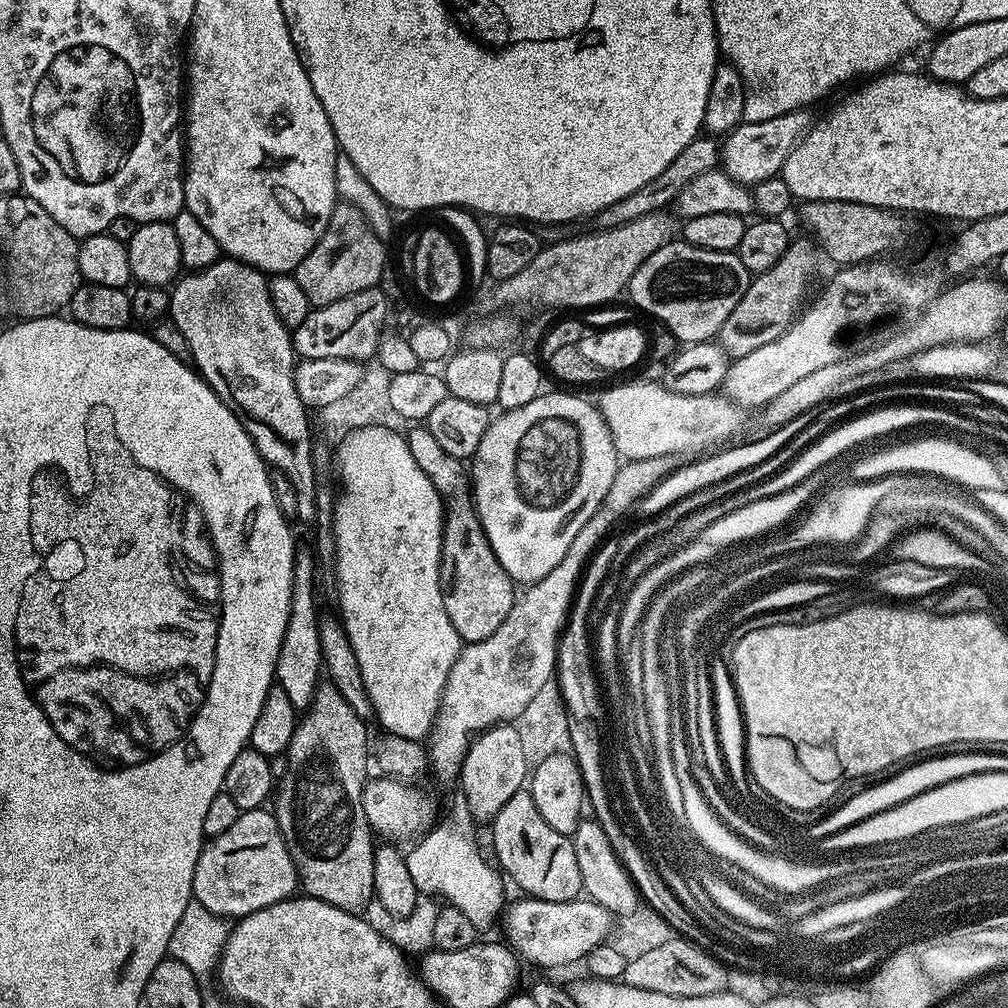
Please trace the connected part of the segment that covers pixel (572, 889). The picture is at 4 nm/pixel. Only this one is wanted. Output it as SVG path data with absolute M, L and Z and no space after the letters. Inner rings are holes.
M531 791L516 792L514 798L507 800L502 810L498 810L490 827L492 827L492 844L496 847L495 863L509 881L512 879L524 891L521 893L527 894L531 899L546 902L566 902L575 900L581 895L582 874L578 874L578 858L574 854L572 841L569 837L558 834L558 830L554 830L554 826L550 826L546 818L538 814L538 806L534 806Z

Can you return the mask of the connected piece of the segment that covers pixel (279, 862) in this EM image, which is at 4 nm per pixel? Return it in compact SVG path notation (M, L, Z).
M263 807L241 811L240 817L222 834L211 837L200 852L198 866L194 866L192 895L195 903L206 906L215 916L239 918L274 902L295 897L298 877L294 858L282 838L275 815Z

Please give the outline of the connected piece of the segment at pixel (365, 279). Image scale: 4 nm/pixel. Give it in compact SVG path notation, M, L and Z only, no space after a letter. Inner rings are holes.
M337 203L314 250L310 250L310 254L306 254L296 267L294 275L298 286L302 286L313 308L338 302L338 298L350 298L350 294L358 294L358 290L377 287L384 276L384 248L385 241L371 229L357 206Z

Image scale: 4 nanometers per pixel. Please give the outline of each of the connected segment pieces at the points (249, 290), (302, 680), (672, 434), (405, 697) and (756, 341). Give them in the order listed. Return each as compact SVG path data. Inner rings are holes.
M221 258L205 268L192 270L187 274L181 275L179 279L171 285L167 315L169 317L172 316L172 318L170 318L170 324L176 327L186 340L186 346L189 347L191 352L190 360L194 365L195 371L203 376L204 381L214 390L214 394L218 394L218 398L227 408L239 413L242 426L246 431L252 433L252 441L256 449L260 451L260 457L263 458L264 463L271 466L277 472L284 472L290 480L296 480L296 472L308 472L308 480L318 480L315 468L312 465L312 445L314 443L314 437L311 436L312 428L308 425L310 412L309 409L304 407L302 398L298 398L298 386L296 385L296 365L298 363L298 357L295 348L292 346L292 332L282 322L282 318L278 318L278 314L274 310L274 302L270 296L268 281L269 277L265 275L265 273L254 266L250 266L246 262L233 260L231 258Z
M304 550L297 551L290 618L278 654L275 678L275 683L282 690L286 690L286 698L290 698L290 702L297 710L307 710L311 707L316 689L322 683L322 669L325 667L320 641L322 620L316 617L316 592L312 589L312 579L315 576L316 568L312 565L311 554Z
M660 382L616 384L601 394L598 407L614 438L614 446L625 461L659 456L675 457L678 452L700 454L731 441L731 436L744 424L741 405L727 395L678 394Z
M370 425L357 428L347 437L348 445L340 456L340 480L344 483L344 493L339 493L335 501L335 512L332 513L331 535L336 535L336 584L340 587L340 616L342 627L348 636L349 644L357 656L361 668L362 682L365 683L366 694L373 703L375 719L380 720L385 733L401 736L410 740L423 741L427 732L433 731L440 710L441 697L448 681L454 662L460 657L462 641L454 622L450 622L450 614L444 605L444 589L440 582L440 555L444 546L444 528L446 521L446 504L442 492L436 488L430 478L422 471L422 466L414 462L414 454L410 454L410 446L403 435L399 436L396 428L382 425Z
M805 237L791 239L782 258L770 270L751 279L746 294L723 322L716 336L729 357L745 356L750 354L750 350L758 350L758 346L780 337L795 320L803 305L804 294L822 260L819 245L811 237Z

